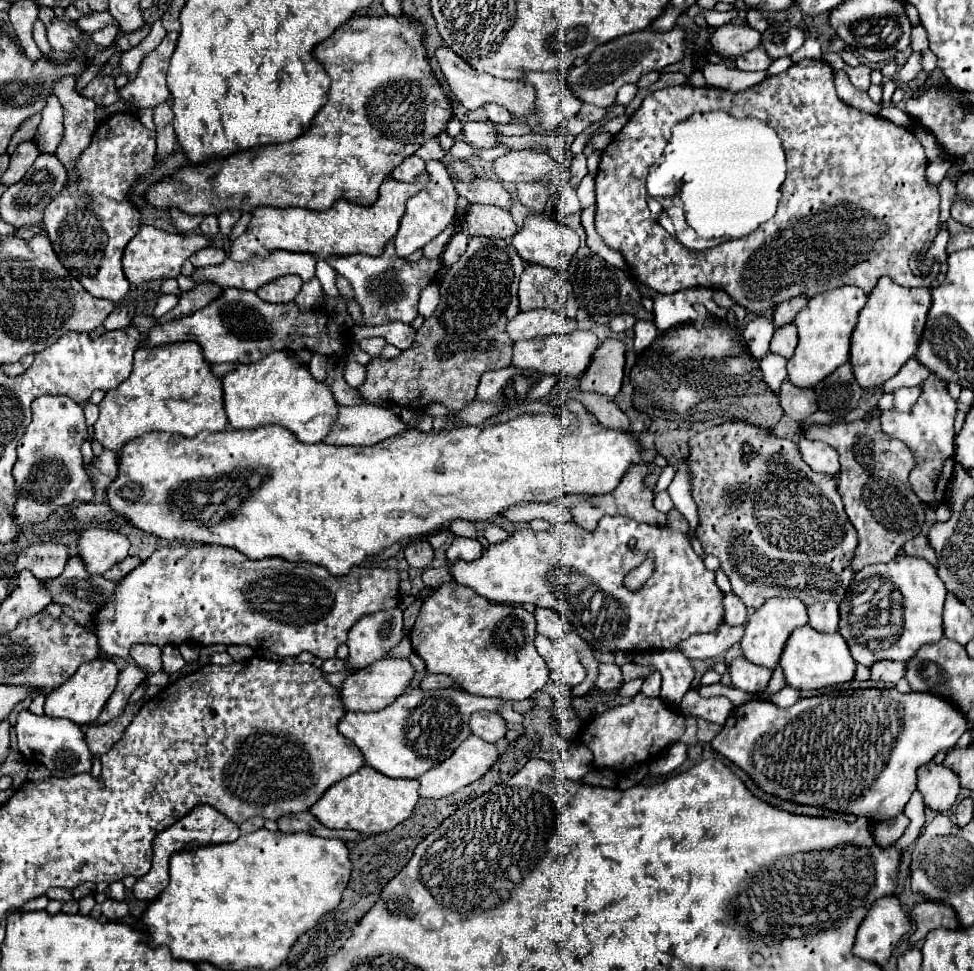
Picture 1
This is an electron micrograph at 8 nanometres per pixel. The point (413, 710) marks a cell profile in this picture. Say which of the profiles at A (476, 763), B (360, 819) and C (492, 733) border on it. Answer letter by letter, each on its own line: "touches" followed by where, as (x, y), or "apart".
A: touches (446, 759)
B: touches (389, 776)
C: touches (475, 712)

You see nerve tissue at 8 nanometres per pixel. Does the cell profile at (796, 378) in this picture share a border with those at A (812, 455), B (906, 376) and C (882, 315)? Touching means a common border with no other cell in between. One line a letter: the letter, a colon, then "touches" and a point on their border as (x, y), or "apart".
A: apart
B: apart
C: touches (854, 328)

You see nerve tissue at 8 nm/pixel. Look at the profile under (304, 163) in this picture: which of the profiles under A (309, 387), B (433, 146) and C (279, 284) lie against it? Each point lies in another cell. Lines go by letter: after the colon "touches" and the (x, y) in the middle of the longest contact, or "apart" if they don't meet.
A: apart
B: touches (424, 141)
C: apart

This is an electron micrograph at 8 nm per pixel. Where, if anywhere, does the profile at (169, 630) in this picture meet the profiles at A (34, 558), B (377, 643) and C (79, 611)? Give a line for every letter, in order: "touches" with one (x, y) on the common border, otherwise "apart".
A: apart
B: touches (365, 616)
C: touches (103, 604)

